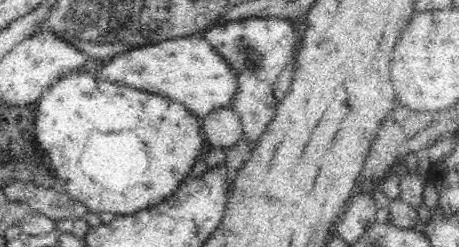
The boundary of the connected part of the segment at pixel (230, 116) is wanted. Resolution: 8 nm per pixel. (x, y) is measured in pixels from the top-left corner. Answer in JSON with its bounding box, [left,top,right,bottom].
[201,107,242,149]

